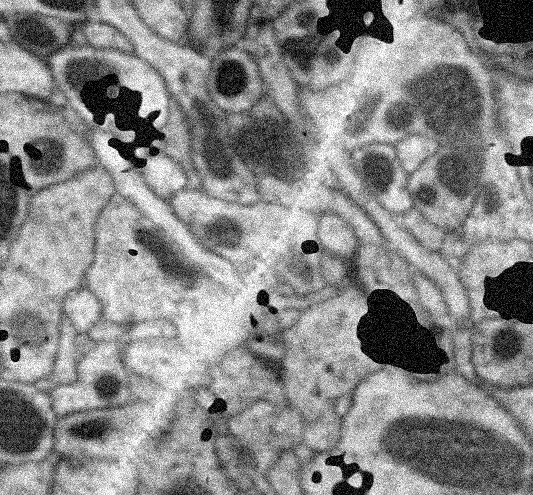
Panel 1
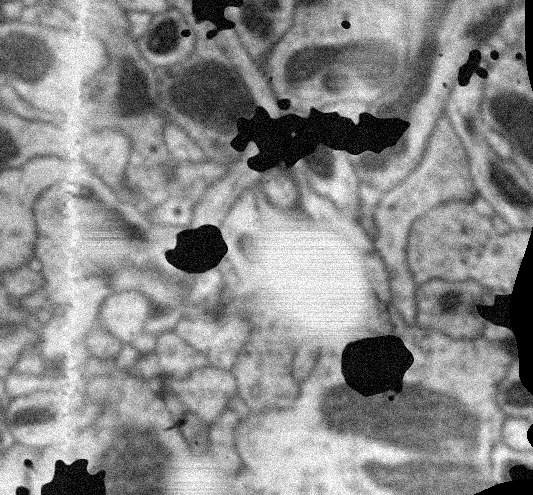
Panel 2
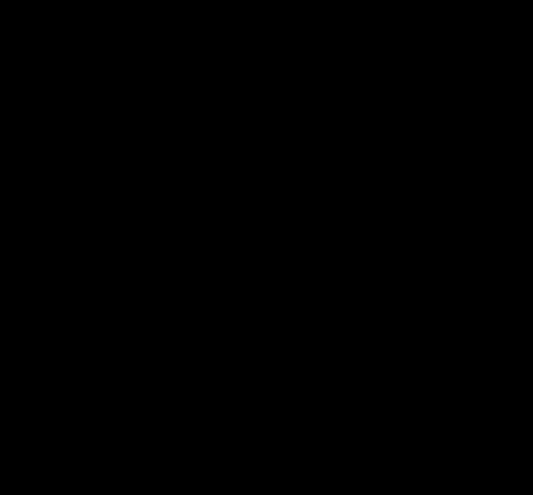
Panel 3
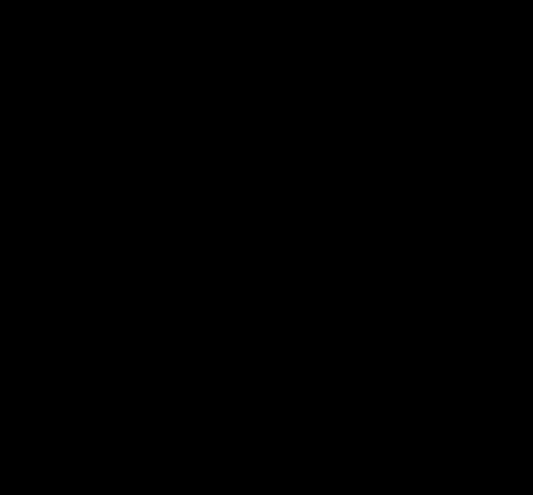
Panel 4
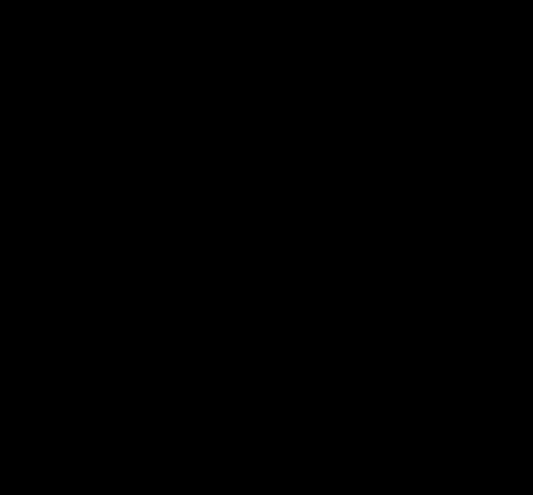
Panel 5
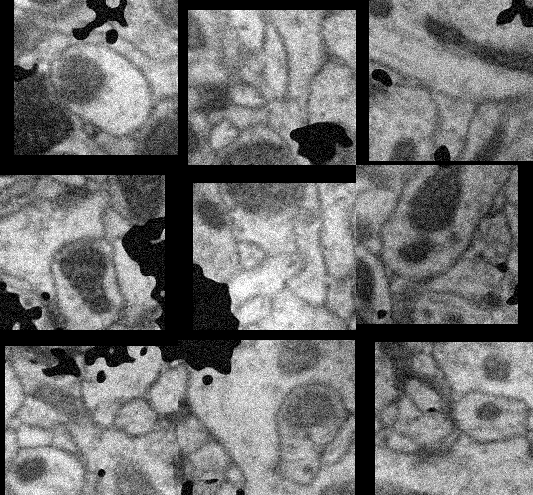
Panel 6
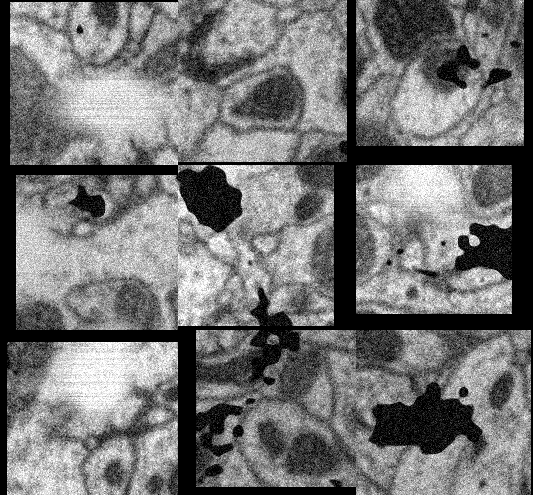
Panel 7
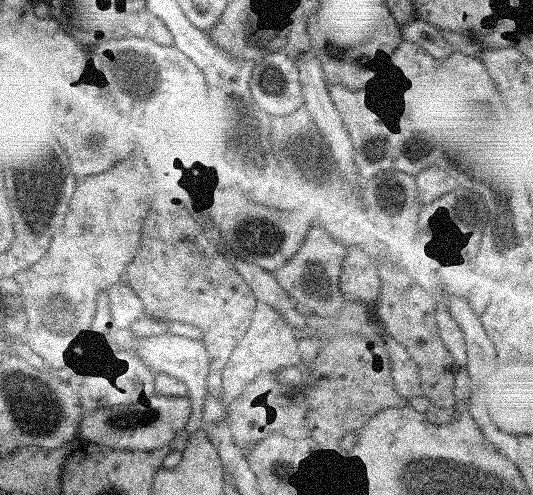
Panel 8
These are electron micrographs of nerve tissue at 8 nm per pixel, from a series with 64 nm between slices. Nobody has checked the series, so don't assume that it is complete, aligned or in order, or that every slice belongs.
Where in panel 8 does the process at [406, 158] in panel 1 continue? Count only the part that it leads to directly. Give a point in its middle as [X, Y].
[433, 183]

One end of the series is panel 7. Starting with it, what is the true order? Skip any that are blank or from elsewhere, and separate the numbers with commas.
7, 6, 2, 1, 8

